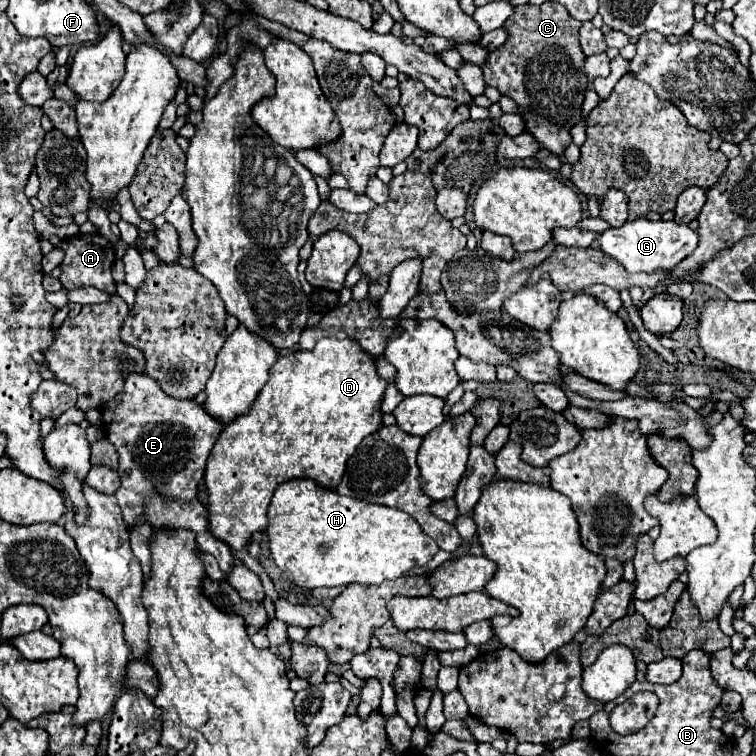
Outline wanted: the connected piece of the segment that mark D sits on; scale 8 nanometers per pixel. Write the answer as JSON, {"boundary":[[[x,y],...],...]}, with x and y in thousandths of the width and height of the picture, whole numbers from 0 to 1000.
{"boundary":[[[426,447],[418,460],[413,463],[392,463],[386,466],[384,471],[370,471],[362,484],[357,487],[357,497],[354,497],[354,505],[352,511],[347,513],[347,519],[341,521],[341,526],[336,529],[336,534],[331,537],[331,542],[325,548],[317,548],[315,553],[310,553],[304,558],[304,563],[299,563],[288,579],[288,585],[283,587],[280,593],[280,601],[272,611],[272,627],[270,627],[270,643],[272,643],[272,656],[275,656],[275,667],[272,667],[272,675],[275,675],[275,690],[278,690],[278,704],[283,706],[283,712],[299,717],[307,728],[323,728],[339,704],[349,704],[354,698],[354,669],[357,669],[357,661],[360,661],[360,653],[365,648],[368,640],[373,638],[381,638],[386,632],[413,632],[418,635],[421,640],[426,640],[429,646],[437,646],[442,648],[447,643],[447,638],[452,635],[452,627],[455,627],[455,616],[458,616],[458,608],[468,601],[471,590],[481,582],[481,577],[492,574],[495,569],[500,569],[505,563],[505,545],[503,545],[503,534],[505,534],[505,524],[508,524],[508,513],[511,513],[511,503],[505,503],[500,495],[497,495],[497,487],[495,487],[495,479],[489,474],[489,468],[484,463],[479,463],[471,452],[463,452],[463,450],[444,450],[444,447]]]}

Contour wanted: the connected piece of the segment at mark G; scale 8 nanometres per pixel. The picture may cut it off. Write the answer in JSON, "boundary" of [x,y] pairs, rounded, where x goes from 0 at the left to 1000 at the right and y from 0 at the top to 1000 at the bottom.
{"boundary":[[[841,288],[828,291],[820,302],[799,304],[796,310],[791,310],[788,323],[794,323],[794,331],[810,339],[831,360],[862,360],[870,354],[886,357],[918,333],[918,328],[923,325],[923,307],[915,304],[910,296],[894,296],[892,291],[865,294],[857,288]]]}

